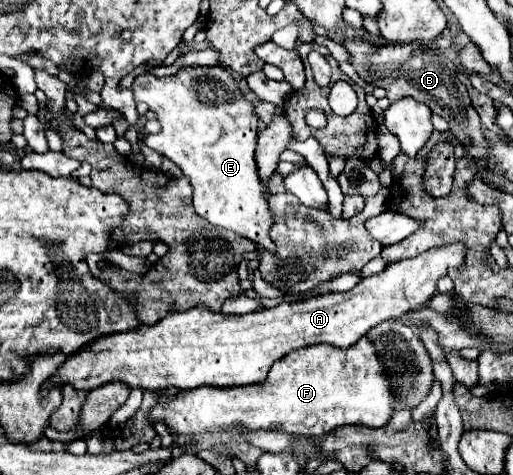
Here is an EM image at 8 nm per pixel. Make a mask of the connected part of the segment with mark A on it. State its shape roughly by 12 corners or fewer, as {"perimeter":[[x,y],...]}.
{"perimeter":[[463,243],[345,293],[247,315],[193,307],[99,337],[43,385],[261,383],[419,309]]}

